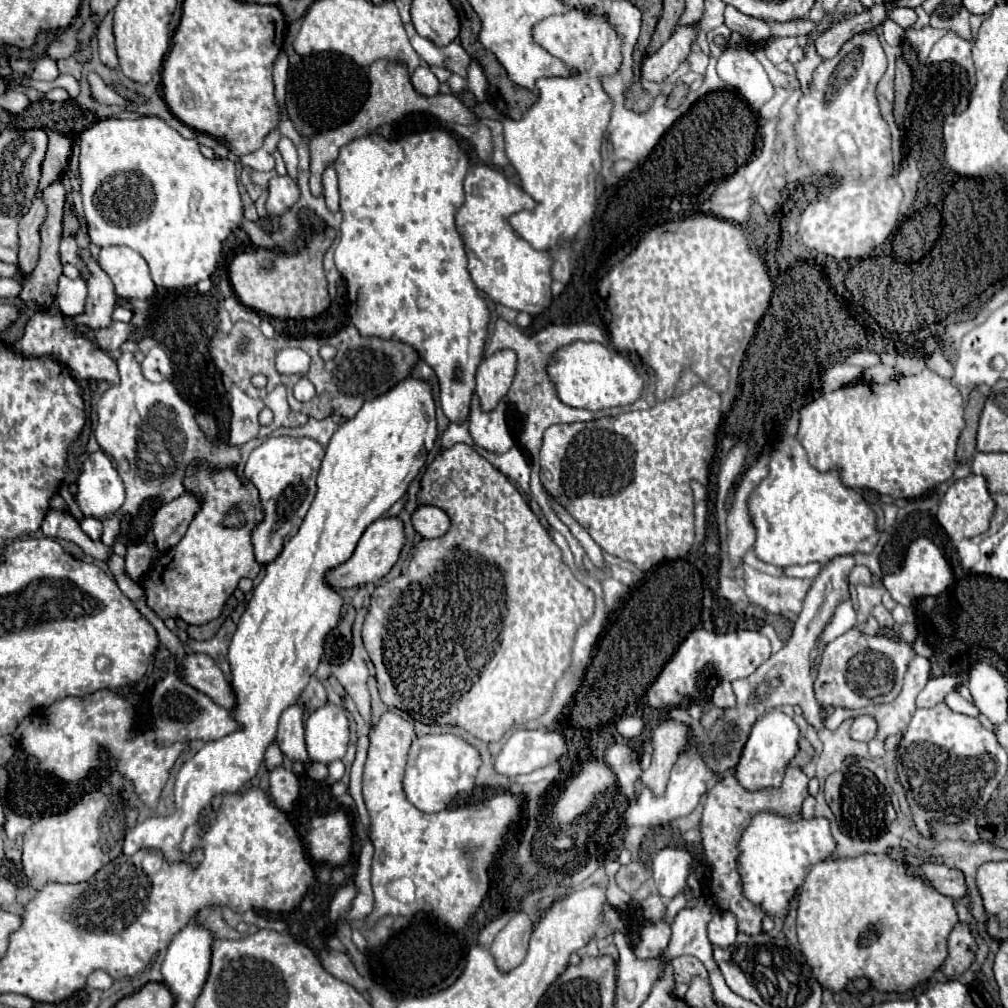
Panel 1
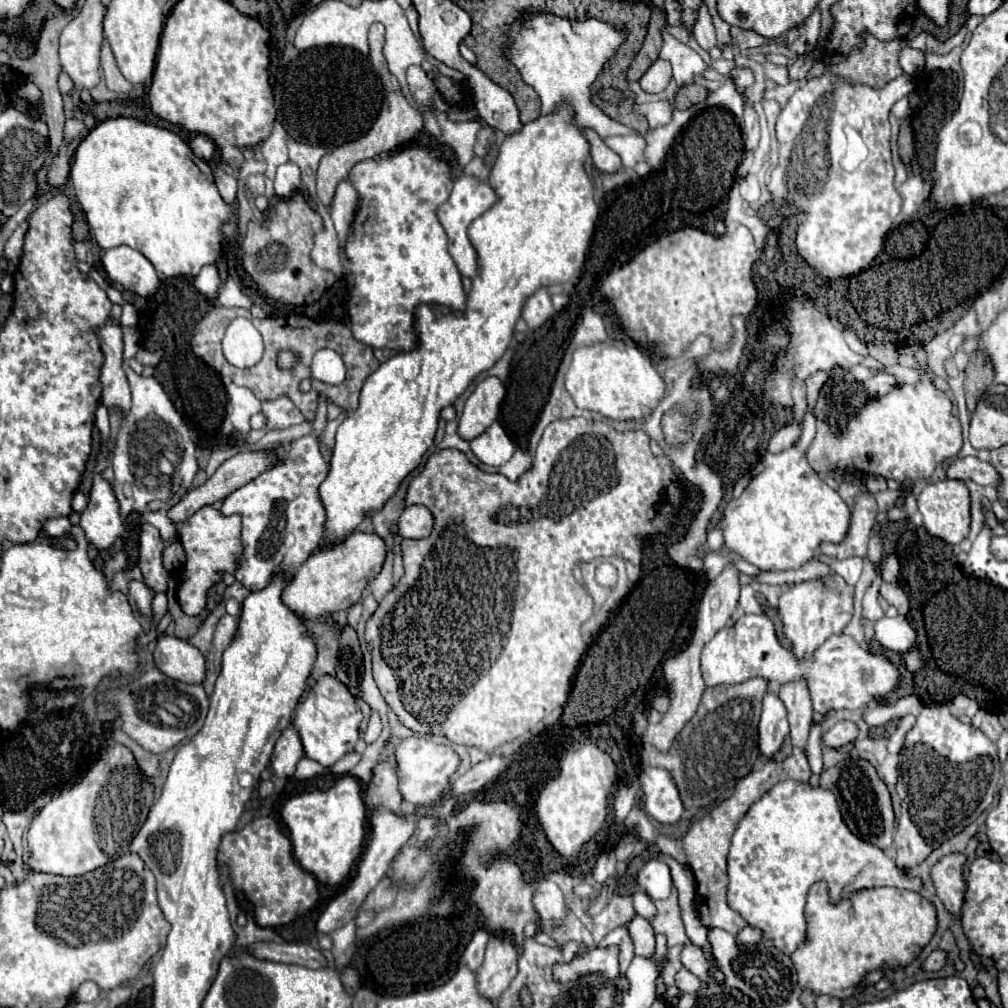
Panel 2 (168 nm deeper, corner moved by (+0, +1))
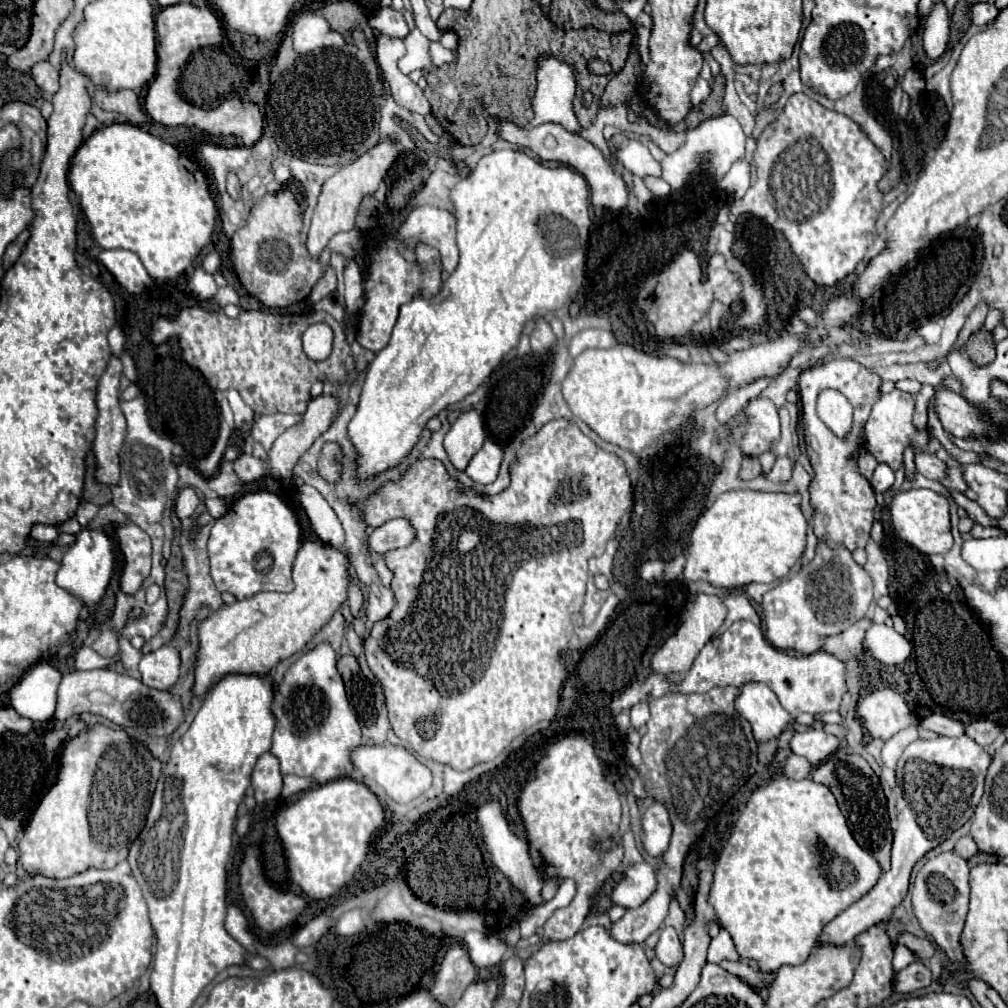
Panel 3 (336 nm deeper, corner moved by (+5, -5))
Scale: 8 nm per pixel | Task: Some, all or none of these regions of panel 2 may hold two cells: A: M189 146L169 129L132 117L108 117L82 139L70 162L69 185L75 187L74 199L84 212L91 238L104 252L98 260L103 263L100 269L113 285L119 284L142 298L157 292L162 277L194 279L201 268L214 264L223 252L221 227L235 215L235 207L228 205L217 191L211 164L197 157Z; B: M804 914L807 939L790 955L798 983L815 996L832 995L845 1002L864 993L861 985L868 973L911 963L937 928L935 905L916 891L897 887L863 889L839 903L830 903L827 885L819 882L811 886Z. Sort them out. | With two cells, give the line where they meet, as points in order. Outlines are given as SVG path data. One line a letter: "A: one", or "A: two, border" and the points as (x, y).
A: two, border (103, 251), (120, 244), (136, 248), (152, 264), (154, 270), (161, 277)
B: one

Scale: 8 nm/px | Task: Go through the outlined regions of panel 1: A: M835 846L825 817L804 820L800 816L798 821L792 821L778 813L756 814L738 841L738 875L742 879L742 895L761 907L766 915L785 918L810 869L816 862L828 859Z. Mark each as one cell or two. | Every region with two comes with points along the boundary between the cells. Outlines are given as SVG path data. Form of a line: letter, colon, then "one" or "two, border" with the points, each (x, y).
A: one

